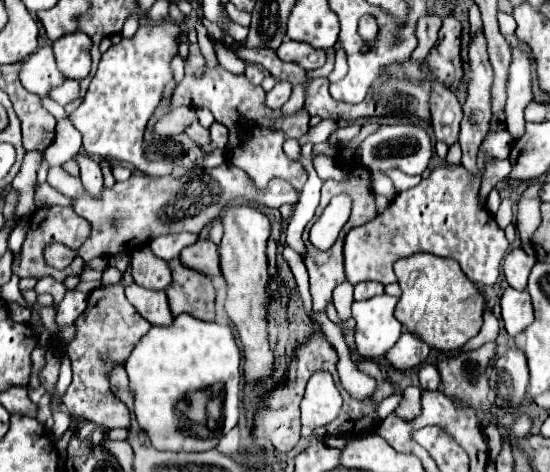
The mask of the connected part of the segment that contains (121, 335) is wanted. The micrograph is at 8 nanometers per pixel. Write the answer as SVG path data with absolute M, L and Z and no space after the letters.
M121 284L93 290L87 304L85 314L75 320L77 332L67 346L73 366L73 382L63 394L63 402L71 420L89 420L105 428L127 428L129 410L115 400L109 388L109 378L105 378L105 370L109 370L115 362L125 362L135 344L149 332L151 324L143 320L135 306L125 298Z

